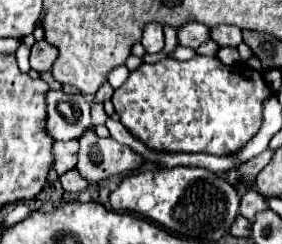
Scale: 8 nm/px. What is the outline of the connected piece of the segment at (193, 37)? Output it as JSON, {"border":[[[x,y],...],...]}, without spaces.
{"border":[[[186,23],[182,29],[178,29],[178,43],[184,47],[196,49],[204,41],[208,41],[208,27],[202,23]]]}

